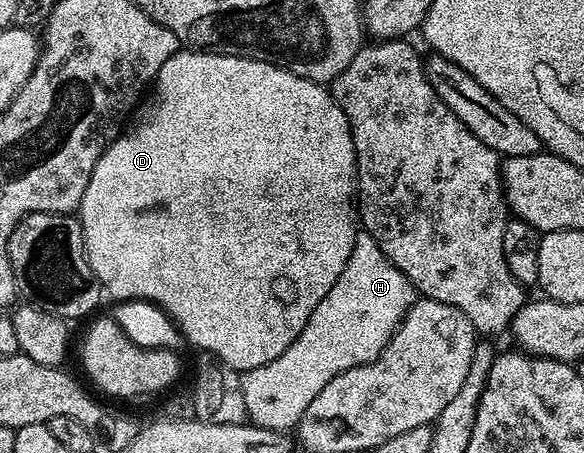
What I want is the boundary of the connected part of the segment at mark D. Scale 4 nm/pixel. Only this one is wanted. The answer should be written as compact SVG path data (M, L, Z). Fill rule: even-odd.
M180 49L176 55L170 55L165 61L165 65L161 65L161 69L155 75L150 95L142 104L142 107L144 106L143 120L135 124L132 122L119 138L108 145L105 153L101 153L101 157L89 177L89 185L85 185L85 193L83 200L79 202L77 218L79 224L83 226L83 244L87 250L89 265L99 279L100 288L106 294L108 291L114 298L113 300L150 300L156 306L164 309L175 321L182 332L182 338L187 343L191 342L193 346L208 351L211 354L208 356L214 357L223 366L231 367L242 373L249 369L257 369L257 365L269 365L269 361L277 361L277 357L281 357L281 353L285 353L285 349L289 349L289 345L293 345L293 341L297 341L301 329L305 329L305 321L309 321L313 309L317 309L317 305L321 305L321 297L325 297L325 293L329 293L329 289L333 289L337 277L341 277L341 269L345 269L345 261L349 261L349 253L353 253L353 241L357 234L357 176L355 174L355 146L349 129L349 121L324 84L314 83L297 73L286 71L283 67L266 63L260 59L246 59L240 55L218 55L216 51Z

